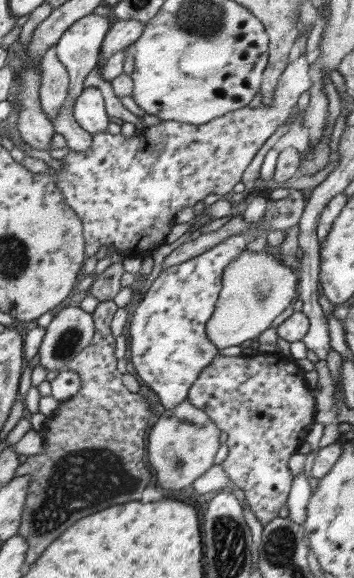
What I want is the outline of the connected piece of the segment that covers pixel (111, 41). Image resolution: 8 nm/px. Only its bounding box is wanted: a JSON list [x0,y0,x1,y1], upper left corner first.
[101,20,145,59]

